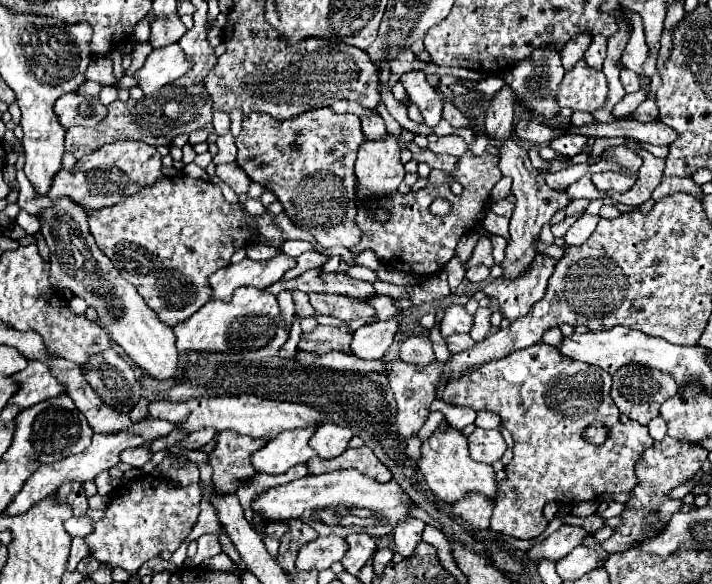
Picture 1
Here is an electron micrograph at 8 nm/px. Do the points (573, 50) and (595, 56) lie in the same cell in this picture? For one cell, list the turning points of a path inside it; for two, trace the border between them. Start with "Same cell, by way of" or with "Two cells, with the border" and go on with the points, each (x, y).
Two cells, with the border (584, 58), (584, 53), (592, 44), (593, 36)

